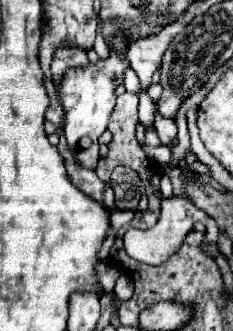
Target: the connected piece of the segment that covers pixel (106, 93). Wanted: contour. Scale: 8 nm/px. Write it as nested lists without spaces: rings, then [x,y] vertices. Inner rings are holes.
[[[127,50],[123,54],[111,52],[107,60],[89,64],[87,68],[67,70],[61,82],[61,102],[65,108],[65,138],[69,150],[75,154],[75,160],[89,170],[97,168],[99,162],[99,144],[97,138],[107,130],[109,116],[115,106],[115,86],[123,82],[123,72],[129,66]],[[123,56],[123,60],[121,60]]]

